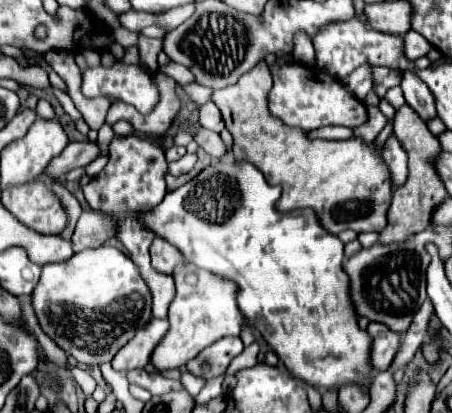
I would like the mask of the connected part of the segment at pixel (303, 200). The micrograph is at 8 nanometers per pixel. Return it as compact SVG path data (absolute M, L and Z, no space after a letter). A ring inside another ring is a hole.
M260 60L252 70L242 74L236 84L216 90L212 102L222 112L224 124L234 136L236 160L248 160L258 166L270 184L282 184L284 198L278 200L278 210L294 210L310 206L318 212L330 234L342 230L382 232L388 224L388 208L392 198L392 178L384 162L384 144L350 140L312 140L300 128L290 128L270 116L266 94L270 92L272 76L266 60Z

